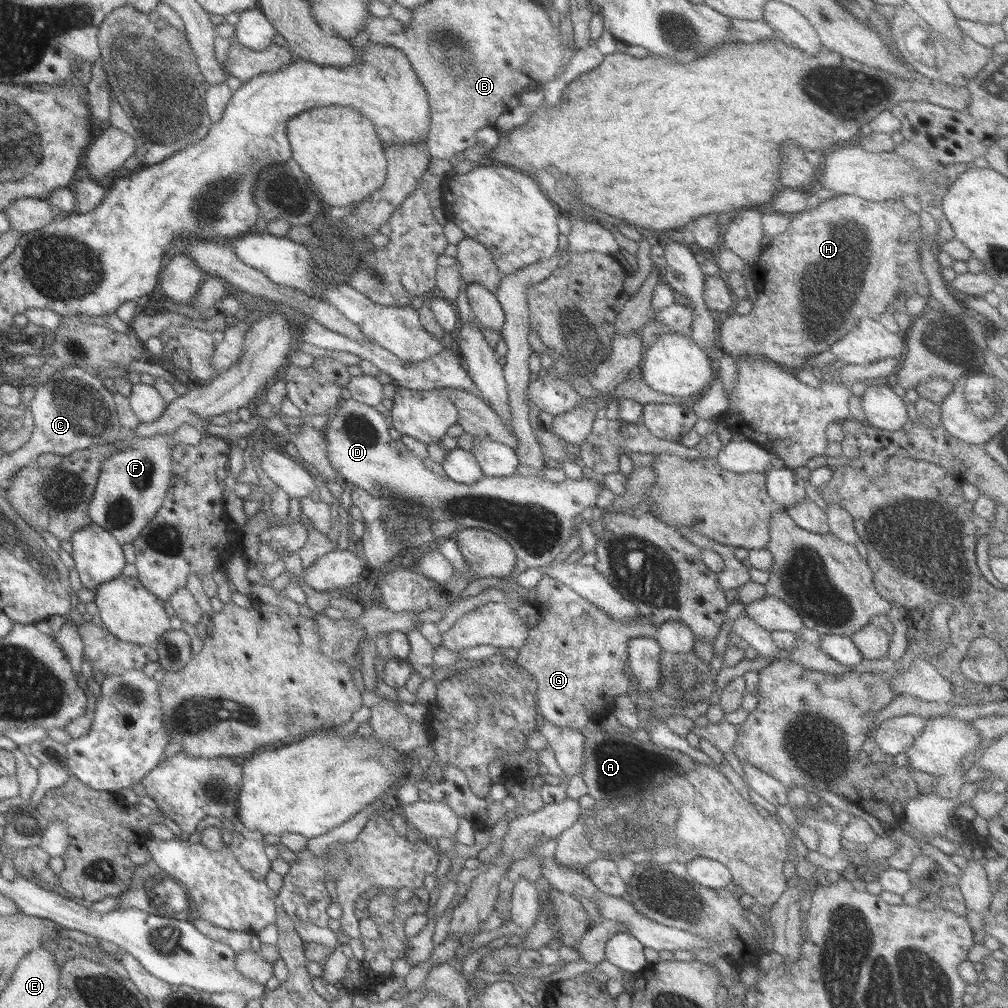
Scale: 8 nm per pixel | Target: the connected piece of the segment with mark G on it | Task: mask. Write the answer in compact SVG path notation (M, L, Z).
M545 574L537 582L534 594L536 597L532 602L540 612L540 620L535 627L528 629L527 639L518 649L519 655L514 662L536 681L536 710L537 714L540 714L540 720L556 728L580 731L596 714L604 714L606 704L614 704L614 700L622 694L629 695L633 692L632 684L624 670L629 662L629 640L641 636L653 638L658 626L646 617L640 617L627 625L614 620L571 588Z

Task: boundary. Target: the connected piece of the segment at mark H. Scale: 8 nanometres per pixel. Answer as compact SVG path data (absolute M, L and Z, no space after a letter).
M835 195L830 200L823 200L816 208L810 207L808 212L800 212L791 216L788 229L782 234L772 237L769 245L765 246L761 256L752 266L752 280L757 290L757 298L753 301L752 310L746 315L726 315L719 318L717 343L721 348L721 352L738 360L740 358L764 358L772 361L778 366L783 367L783 370L793 372L794 368L812 366L812 359L825 351L830 351L830 348L840 341L844 335L848 334L861 318L870 318L877 320L882 314L886 313L888 304L892 304L896 298L908 299L914 294L918 296L930 296L928 280L921 268L920 247L922 246L922 232L920 225L920 214L910 211L900 198L896 200L884 200L884 202L866 202L866 200L858 200L858 197L853 195Z

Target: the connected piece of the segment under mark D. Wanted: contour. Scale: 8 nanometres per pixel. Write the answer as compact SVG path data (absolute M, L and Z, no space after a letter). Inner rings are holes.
M354 399L341 400L331 412L329 421L323 428L326 439L328 460L335 468L342 483L353 483L357 489L366 491L373 497L394 497L418 501L426 510L429 519L453 520L462 527L490 530L510 543L517 554L514 572L518 575L528 568L538 568L554 561L570 539L573 519L585 508L594 506L599 490L604 483L600 477L596 480L584 477L581 480L566 478L562 483L554 484L544 478L513 475L510 477L484 477L476 483L462 485L451 479L439 476L427 469L423 459L409 451L402 441L394 440L388 434L388 424L382 413L374 407Z

